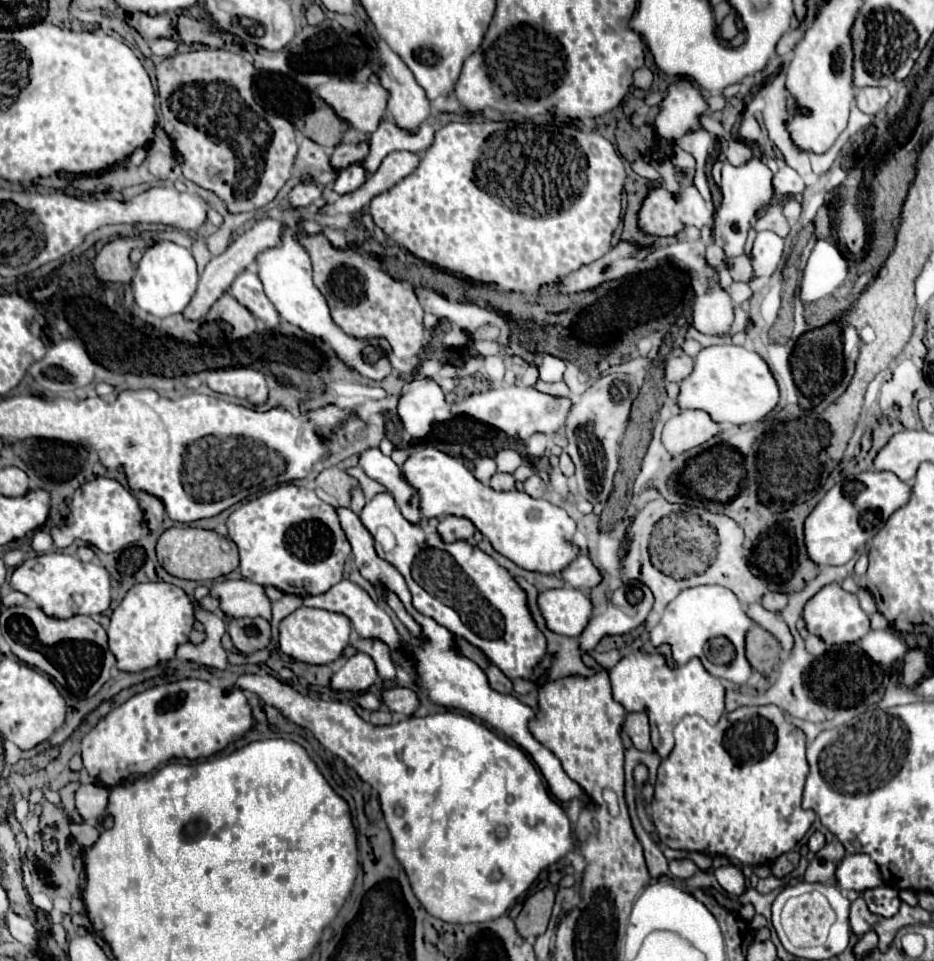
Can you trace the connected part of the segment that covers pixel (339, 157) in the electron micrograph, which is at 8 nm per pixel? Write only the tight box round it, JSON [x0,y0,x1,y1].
[332,140,368,170]

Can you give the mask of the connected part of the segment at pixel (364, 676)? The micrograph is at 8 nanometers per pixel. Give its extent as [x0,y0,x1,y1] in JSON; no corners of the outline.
[332,652,378,692]

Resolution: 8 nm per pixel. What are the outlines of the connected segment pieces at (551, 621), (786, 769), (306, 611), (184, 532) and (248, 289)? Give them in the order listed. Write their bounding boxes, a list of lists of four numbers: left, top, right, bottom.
[[538,586,592,638],[650,704,814,866],[280,606,350,664],[156,526,240,580],[230,270,278,326]]

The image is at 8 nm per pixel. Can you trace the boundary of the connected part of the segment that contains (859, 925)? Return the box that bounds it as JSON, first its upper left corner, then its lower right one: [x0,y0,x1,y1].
[850,896,878,936]

